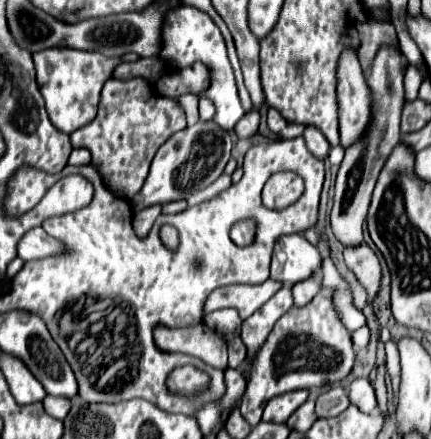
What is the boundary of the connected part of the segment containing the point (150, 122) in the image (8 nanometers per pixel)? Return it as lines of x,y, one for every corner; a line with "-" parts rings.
141,77
133,79
109,79
101,91
101,105
97,117
71,133
73,147
85,147
91,151
91,163
103,173
107,187
123,199
131,199
145,183
149,165
157,149
177,131
185,129
185,111
173,99
159,97
151,91
149,83

